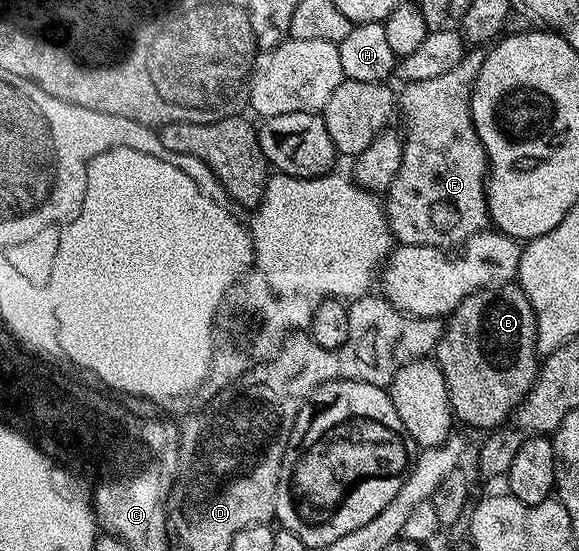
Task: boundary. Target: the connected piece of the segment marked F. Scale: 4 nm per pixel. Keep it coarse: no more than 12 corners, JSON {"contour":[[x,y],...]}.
{"contour":[[485,56],[405,83],[383,199],[398,244],[457,249],[490,226],[471,117]]}

